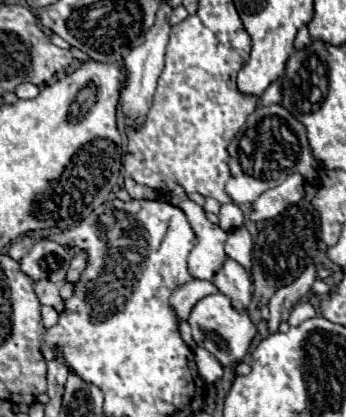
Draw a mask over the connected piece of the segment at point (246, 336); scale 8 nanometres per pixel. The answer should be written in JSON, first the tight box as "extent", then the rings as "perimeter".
{"extent":[187,293,257,367],"perimeter":[[[215,293],[215,295],[209,295],[209,297],[201,299],[193,307],[193,311],[191,311],[187,321],[189,321],[191,329],[193,329],[195,343],[199,347],[207,349],[211,355],[215,355],[223,367],[237,365],[247,355],[247,351],[251,347],[251,341],[253,341],[253,337],[257,333],[257,327],[251,323],[249,315],[239,311],[239,309],[235,309],[231,299],[225,297],[223,293]]]}

